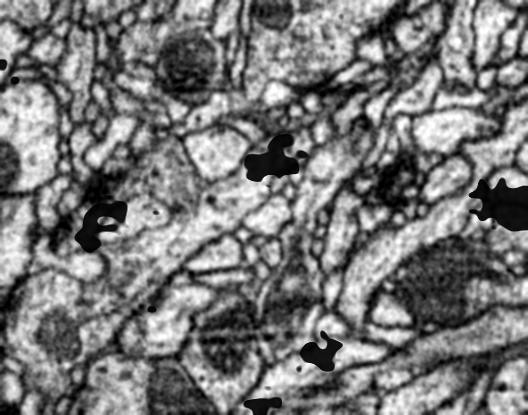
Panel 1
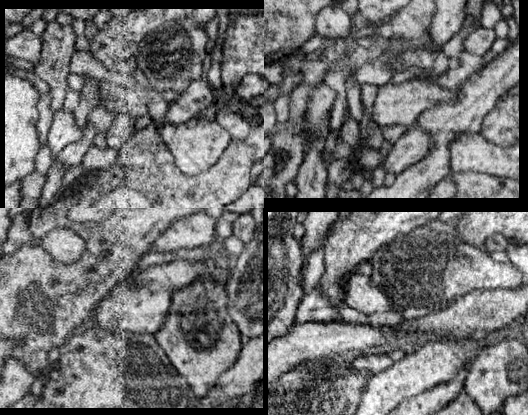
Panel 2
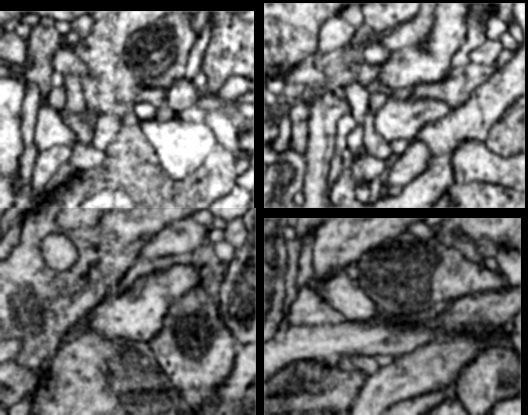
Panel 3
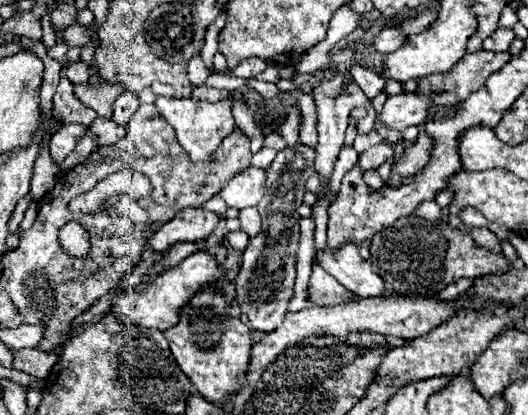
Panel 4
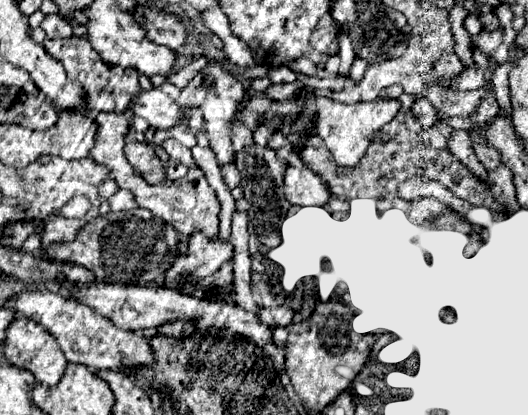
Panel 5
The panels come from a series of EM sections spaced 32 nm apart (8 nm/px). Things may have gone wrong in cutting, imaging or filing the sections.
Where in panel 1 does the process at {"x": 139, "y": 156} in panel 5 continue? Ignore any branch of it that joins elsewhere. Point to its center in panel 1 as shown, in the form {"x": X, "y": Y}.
{"x": 447, "y": 178}

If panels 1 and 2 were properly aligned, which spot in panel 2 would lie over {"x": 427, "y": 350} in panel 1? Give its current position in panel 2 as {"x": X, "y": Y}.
{"x": 408, "y": 336}

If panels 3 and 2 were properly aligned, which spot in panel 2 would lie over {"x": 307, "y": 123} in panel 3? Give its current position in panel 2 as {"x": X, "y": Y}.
{"x": 301, "y": 110}

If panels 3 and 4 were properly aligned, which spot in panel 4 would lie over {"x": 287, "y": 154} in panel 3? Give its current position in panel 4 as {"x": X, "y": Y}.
{"x": 298, "y": 142}

